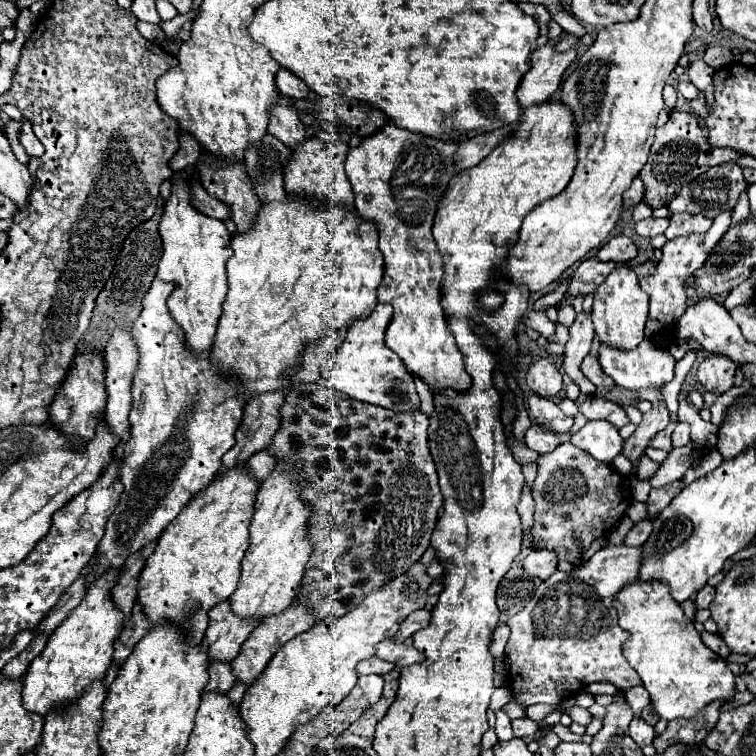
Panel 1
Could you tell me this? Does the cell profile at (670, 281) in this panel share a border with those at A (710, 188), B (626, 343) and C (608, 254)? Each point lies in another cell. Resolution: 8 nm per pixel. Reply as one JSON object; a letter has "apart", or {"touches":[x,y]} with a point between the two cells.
{"A":{"touches":[720,213]},"B":{"touches":[648,297]},"C":"apart"}

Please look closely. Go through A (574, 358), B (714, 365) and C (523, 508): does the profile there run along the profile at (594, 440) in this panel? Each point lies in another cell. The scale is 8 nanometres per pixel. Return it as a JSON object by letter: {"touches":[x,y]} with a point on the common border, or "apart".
{"A":"apart","B":"apart","C":"apart"}

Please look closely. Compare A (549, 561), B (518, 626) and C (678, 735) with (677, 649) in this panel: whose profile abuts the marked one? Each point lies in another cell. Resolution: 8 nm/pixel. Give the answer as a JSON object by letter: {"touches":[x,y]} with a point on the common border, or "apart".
{"A":"apart","B":{"touches":[625,631]},"C":{"touches":[697,715]}}

